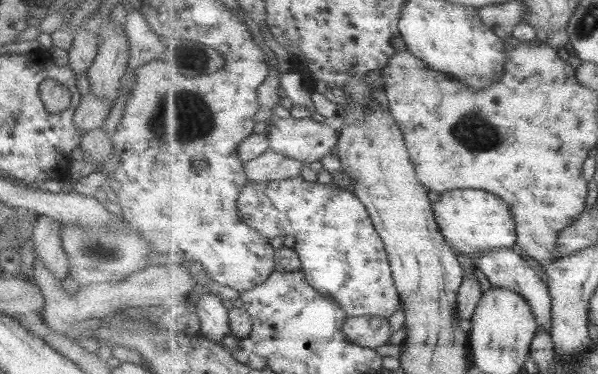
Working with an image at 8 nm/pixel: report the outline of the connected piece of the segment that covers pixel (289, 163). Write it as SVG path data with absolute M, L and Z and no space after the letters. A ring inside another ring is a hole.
M269 149L251 161L244 163L244 170L251 182L279 181L301 175L303 162L281 155Z

